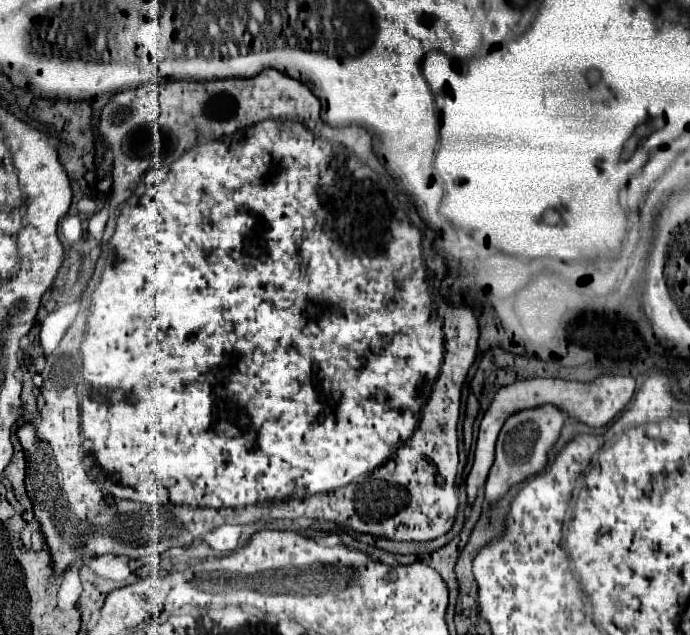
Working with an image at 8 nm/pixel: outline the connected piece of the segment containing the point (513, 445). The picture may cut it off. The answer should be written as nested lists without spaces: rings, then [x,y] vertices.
[[[543,405],[537,409],[521,411],[521,413],[511,415],[505,421],[505,425],[499,433],[499,439],[497,439],[495,463],[489,471],[487,485],[485,485],[485,501],[489,505],[495,505],[497,501],[501,501],[513,485],[521,483],[529,475],[539,473],[547,465],[547,455],[559,439],[563,421],[565,421],[565,415],[561,411],[557,411],[557,407],[553,407],[553,405]]]

